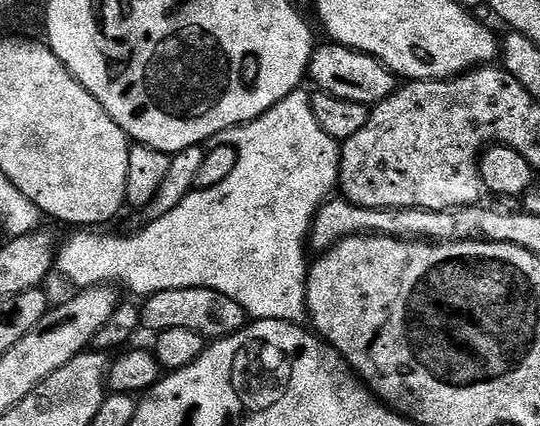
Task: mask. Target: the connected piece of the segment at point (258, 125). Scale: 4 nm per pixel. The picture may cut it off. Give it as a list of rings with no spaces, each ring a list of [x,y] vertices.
[[[299,91],[280,99],[264,115],[260,115],[255,121],[249,121],[246,125],[237,125],[235,129],[229,130],[229,140],[238,150],[238,162],[232,175],[224,179],[224,183],[216,183],[211,189],[195,189],[187,195],[180,207],[172,207],[168,215],[164,215],[155,221],[146,221],[143,229],[130,233],[127,237],[113,237],[112,234],[102,231],[78,231],[75,237],[67,239],[56,253],[56,269],[62,272],[72,284],[78,285],[79,290],[91,289],[93,285],[108,285],[121,287],[123,290],[131,289],[139,299],[145,299],[159,293],[160,291],[176,291],[177,289],[191,289],[192,287],[208,287],[212,291],[220,291],[220,295],[228,295],[228,299],[240,303],[244,307],[247,318],[255,321],[289,321],[291,323],[302,323],[307,320],[306,312],[306,275],[308,272],[307,238],[310,236],[310,226],[314,224],[314,214],[324,202],[335,192],[338,185],[338,164],[342,158],[339,142],[332,139],[332,135],[325,133],[316,123],[316,117],[312,115],[310,107],[310,93]]]

